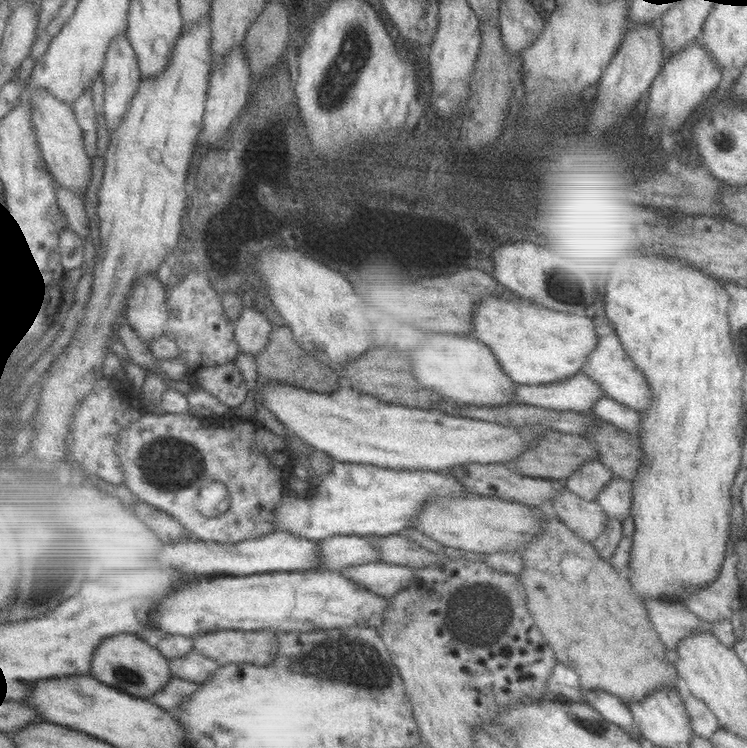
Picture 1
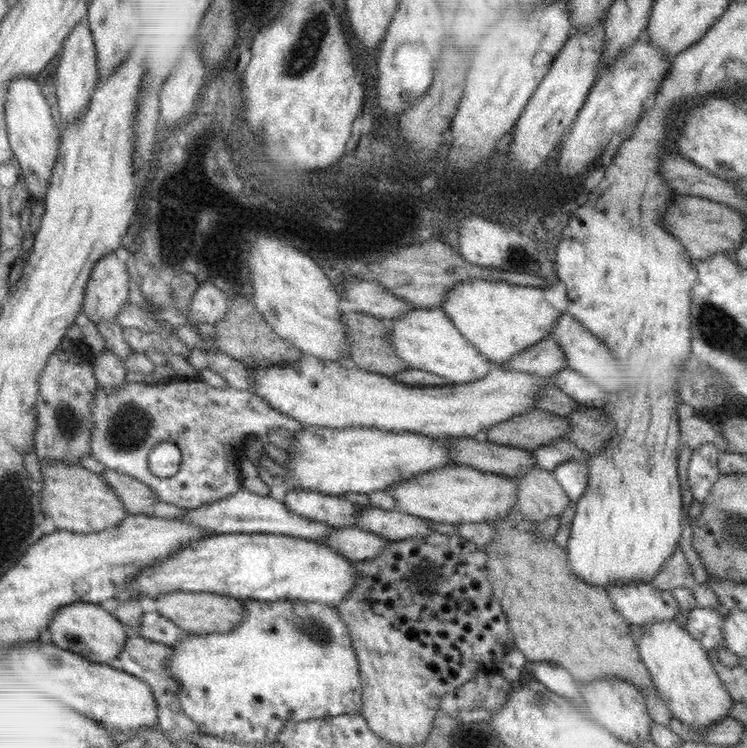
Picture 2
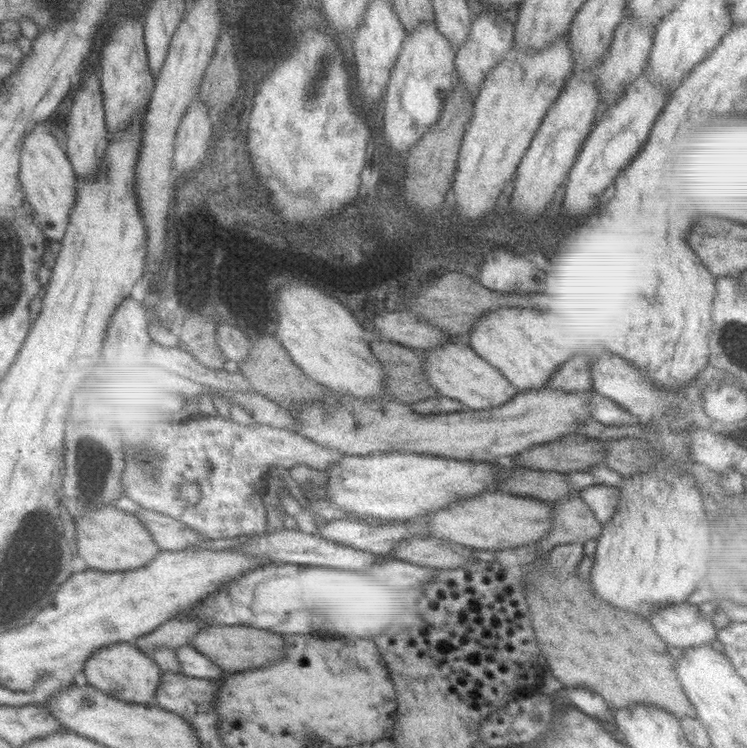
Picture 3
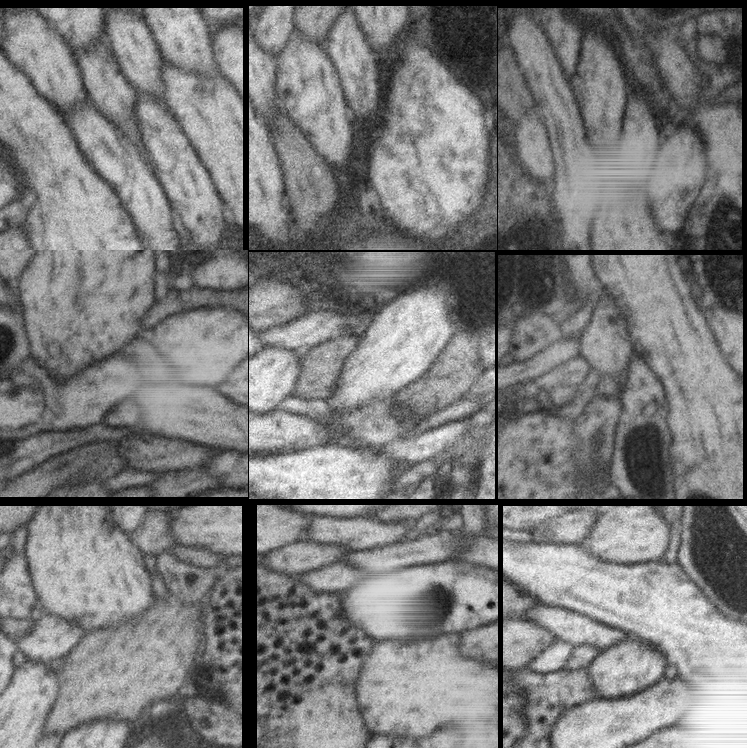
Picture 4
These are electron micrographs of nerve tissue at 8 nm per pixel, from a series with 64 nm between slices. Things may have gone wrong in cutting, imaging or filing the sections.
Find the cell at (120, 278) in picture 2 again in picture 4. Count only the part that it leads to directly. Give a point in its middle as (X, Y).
(606, 343)

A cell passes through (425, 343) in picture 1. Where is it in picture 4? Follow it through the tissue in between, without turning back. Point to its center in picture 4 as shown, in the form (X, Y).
(267, 377)

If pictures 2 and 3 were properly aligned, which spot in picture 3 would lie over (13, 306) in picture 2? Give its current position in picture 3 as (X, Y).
(33, 348)

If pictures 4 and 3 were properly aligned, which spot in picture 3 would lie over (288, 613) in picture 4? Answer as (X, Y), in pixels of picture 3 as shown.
(466, 611)

